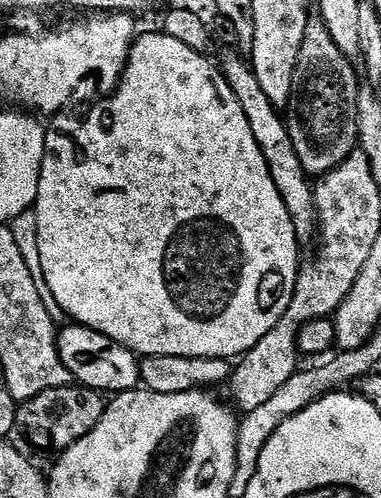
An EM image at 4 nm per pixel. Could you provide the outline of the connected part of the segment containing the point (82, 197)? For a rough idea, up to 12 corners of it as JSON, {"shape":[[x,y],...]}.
{"shape":[[162,30],[47,133],[42,283],[140,358],[242,358],[301,245]]}

